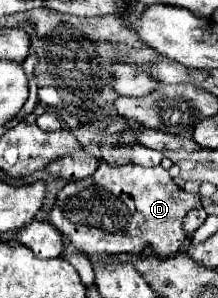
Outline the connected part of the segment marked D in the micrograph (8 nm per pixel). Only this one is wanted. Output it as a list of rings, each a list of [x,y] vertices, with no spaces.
[[[100,162],[98,170],[90,178],[70,182],[60,190],[48,222],[56,226],[82,254],[126,252],[166,258],[184,250],[186,236],[182,232],[182,220],[198,206],[202,206],[202,196],[188,194],[162,166],[110,166]]]

